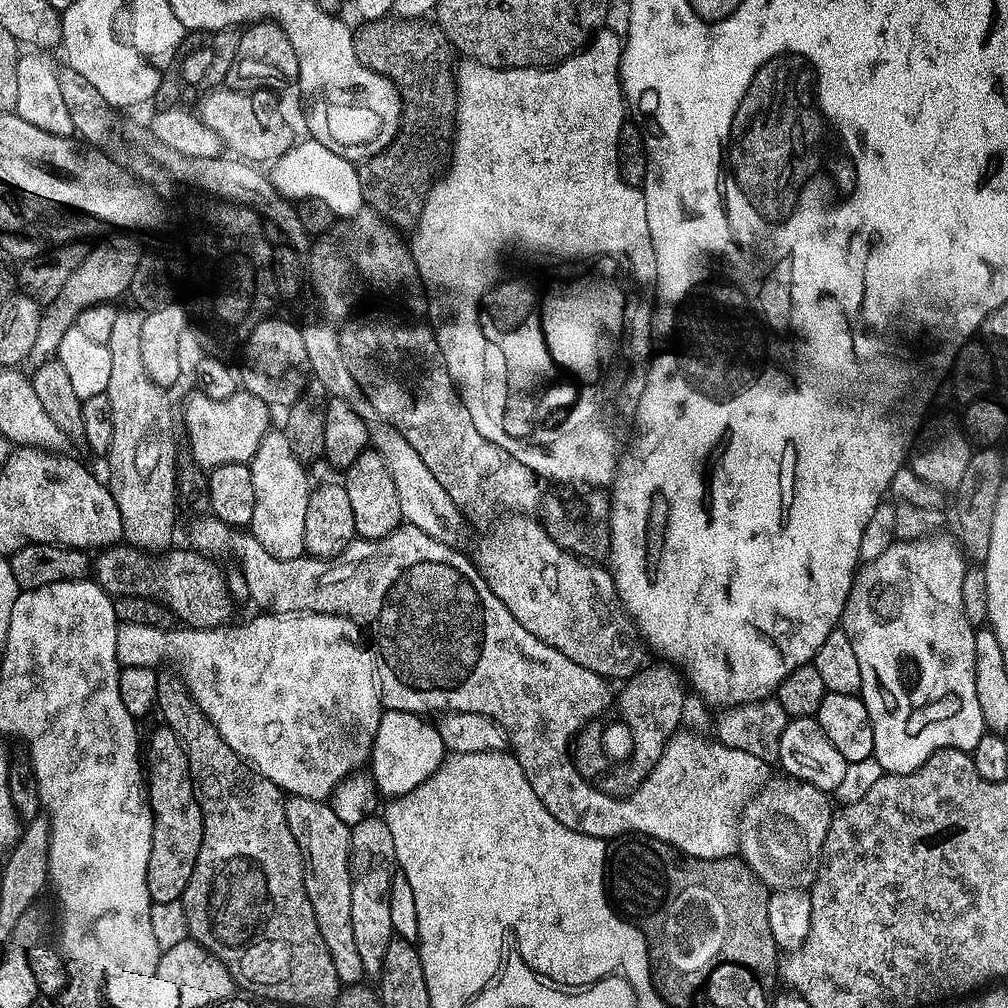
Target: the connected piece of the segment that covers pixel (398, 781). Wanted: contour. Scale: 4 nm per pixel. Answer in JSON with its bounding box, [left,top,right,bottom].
[371,711,446,798]

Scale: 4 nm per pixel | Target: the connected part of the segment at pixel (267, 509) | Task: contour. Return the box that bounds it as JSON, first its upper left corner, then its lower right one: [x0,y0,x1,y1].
[250,434,308,560]

